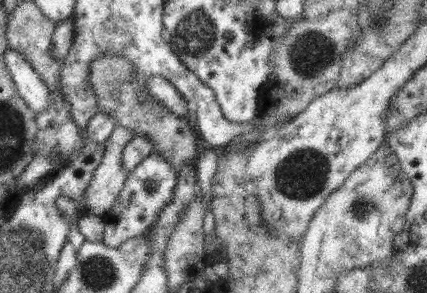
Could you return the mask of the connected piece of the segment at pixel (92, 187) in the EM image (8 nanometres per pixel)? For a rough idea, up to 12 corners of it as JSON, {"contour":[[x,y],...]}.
{"contour":[[114,126],[83,207],[102,216],[127,178],[122,156],[135,133]]}

